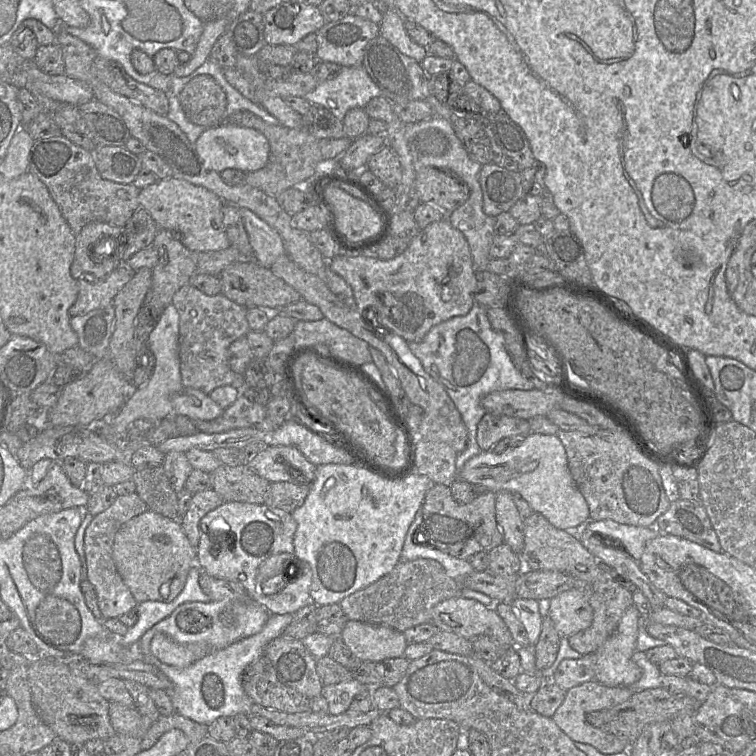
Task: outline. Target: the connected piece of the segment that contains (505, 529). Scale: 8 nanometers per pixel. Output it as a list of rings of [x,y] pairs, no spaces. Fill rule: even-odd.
[[[509,491],[496,493],[496,520],[503,533],[504,542],[520,555],[524,549],[524,519],[520,515],[513,495]]]

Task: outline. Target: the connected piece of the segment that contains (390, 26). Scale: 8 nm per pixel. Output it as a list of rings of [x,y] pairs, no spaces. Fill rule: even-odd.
[[[395,9],[383,15],[380,25],[380,35],[387,39],[402,54],[422,62],[428,54],[426,47],[417,44],[407,33],[405,19]]]

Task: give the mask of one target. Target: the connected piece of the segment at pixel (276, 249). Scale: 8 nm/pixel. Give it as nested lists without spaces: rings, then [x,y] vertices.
[[[240,208],[239,211],[252,247],[252,259],[270,268],[280,256],[286,254],[280,235],[251,210]]]

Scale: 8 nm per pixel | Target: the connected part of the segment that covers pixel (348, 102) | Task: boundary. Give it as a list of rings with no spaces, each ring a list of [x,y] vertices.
[[[363,65],[342,67],[333,79],[319,82],[316,88],[303,98],[318,104],[343,121],[352,108],[365,108],[368,102],[382,96],[381,89],[371,79]]]

